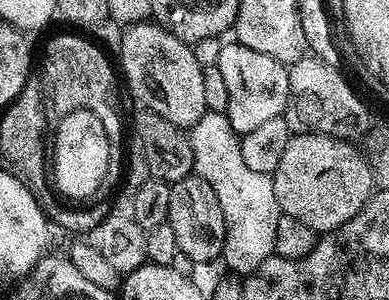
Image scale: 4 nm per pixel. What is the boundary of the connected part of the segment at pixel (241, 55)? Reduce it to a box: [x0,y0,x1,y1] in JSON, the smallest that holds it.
[217,42,290,134]

